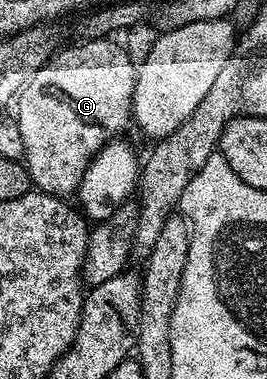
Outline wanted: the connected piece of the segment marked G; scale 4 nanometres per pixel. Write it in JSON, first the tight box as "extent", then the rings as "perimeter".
{"extent":[17,38,137,197],"perimeter":[[[110,38],[76,42],[76,47],[64,46],[46,67],[37,69],[24,85],[17,100],[17,118],[21,137],[25,141],[23,159],[31,182],[48,195],[67,197],[78,188],[85,169],[91,164],[97,152],[112,137],[119,137],[123,130],[132,126],[131,106],[135,88],[137,65],[127,56],[127,50]]]}

